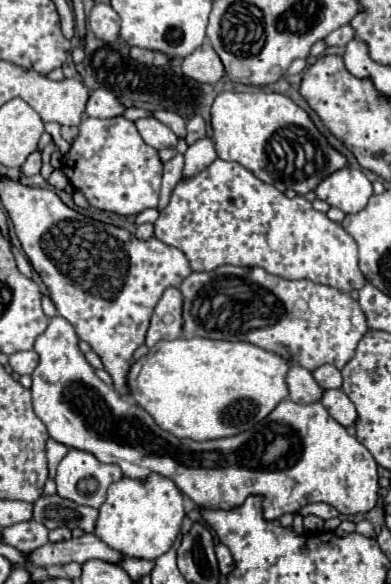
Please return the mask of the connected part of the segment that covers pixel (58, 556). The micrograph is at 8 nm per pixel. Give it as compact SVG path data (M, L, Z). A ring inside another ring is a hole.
M86 533L80 539L70 539L70 541L62 541L62 543L46 543L44 547L30 553L28 559L34 565L50 567L50 565L66 565L70 561L84 563L88 559L120 563L124 559L124 555L120 551L108 547L94 533Z

